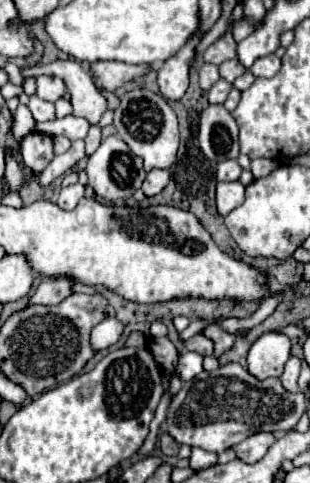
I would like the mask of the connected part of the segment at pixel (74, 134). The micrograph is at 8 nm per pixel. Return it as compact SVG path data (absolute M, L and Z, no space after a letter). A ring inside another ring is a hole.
M66 116L62 120L50 120L50 122L38 122L34 132L44 132L50 136L66 136L70 140L78 140L78 138L86 138L88 128L92 124L86 118L78 118L78 116Z

